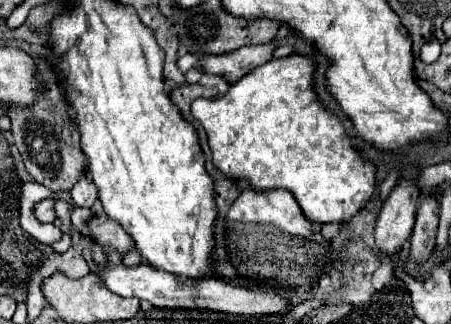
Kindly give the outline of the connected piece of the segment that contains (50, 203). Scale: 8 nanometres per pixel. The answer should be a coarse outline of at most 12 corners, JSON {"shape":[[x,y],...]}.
{"shape":[[40,200],[34,216],[40,222],[54,222],[54,200]]}

